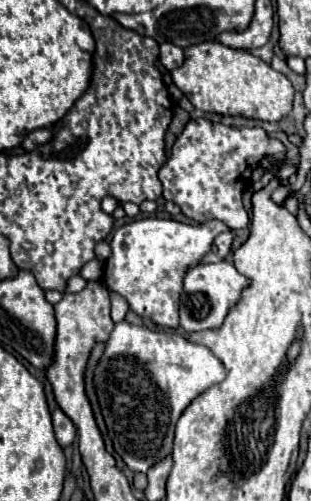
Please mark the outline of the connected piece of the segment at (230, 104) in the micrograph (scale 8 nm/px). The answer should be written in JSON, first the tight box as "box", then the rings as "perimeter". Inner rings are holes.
{"box":[171,41,293,121],"perimeter":[[[205,41],[187,47],[183,53],[185,61],[171,71],[171,77],[197,109],[221,115],[243,115],[261,121],[279,121],[291,111],[293,87],[289,79],[249,51],[233,49],[219,41]]]}

